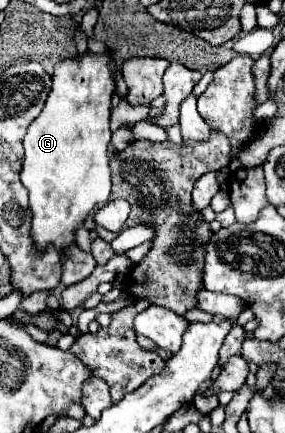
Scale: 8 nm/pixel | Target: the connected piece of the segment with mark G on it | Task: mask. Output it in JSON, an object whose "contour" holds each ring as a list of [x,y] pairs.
{"contour":[[[86,51],[84,55],[76,57],[76,59],[64,59],[60,61],[56,67],[54,67],[54,75],[52,75],[52,89],[48,93],[48,99],[42,107],[42,115],[36,117],[30,127],[28,127],[28,133],[24,137],[24,149],[26,149],[26,159],[24,159],[24,167],[22,167],[22,173],[20,173],[20,179],[22,179],[22,185],[28,189],[30,193],[30,209],[32,209],[32,239],[34,243],[44,249],[48,243],[56,245],[60,249],[60,253],[66,251],[68,245],[74,243],[74,231],[84,223],[86,215],[96,207],[96,205],[104,205],[108,201],[108,195],[110,195],[110,167],[108,167],[108,143],[110,143],[110,109],[112,109],[112,95],[116,91],[116,83],[114,83],[114,73],[110,69],[110,51],[104,51],[104,53],[92,53],[92,51]]]}

